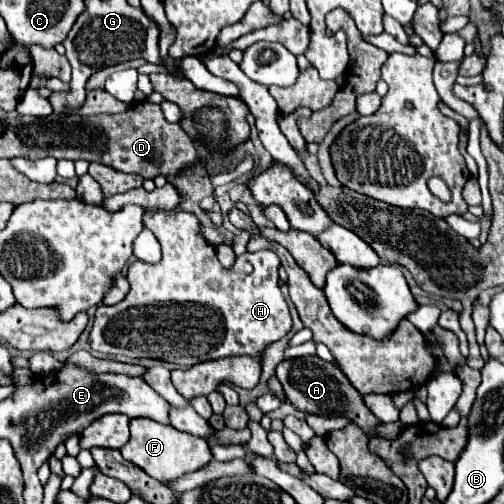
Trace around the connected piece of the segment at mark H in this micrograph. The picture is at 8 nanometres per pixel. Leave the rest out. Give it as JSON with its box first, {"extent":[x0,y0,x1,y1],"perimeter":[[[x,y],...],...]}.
{"extent":[90,210,292,366],"perimeter":[[[154,210],[154,212],[144,212],[144,226],[156,236],[156,240],[160,242],[162,246],[162,260],[158,264],[146,264],[146,262],[140,262],[140,260],[134,260],[128,268],[128,282],[132,282],[132,288],[128,292],[128,296],[114,304],[114,306],[98,306],[96,308],[96,316],[94,316],[94,324],[92,324],[92,330],[90,330],[90,346],[92,350],[98,350],[98,352],[104,352],[104,354],[112,354],[112,356],[128,356],[128,358],[154,358],[154,360],[164,360],[164,362],[174,362],[174,364],[180,364],[180,366],[194,366],[194,364],[200,364],[200,362],[206,362],[206,360],[218,360],[218,358],[226,358],[226,356],[238,356],[238,354],[258,354],[262,352],[268,344],[284,338],[290,328],[292,328],[292,316],[290,316],[290,310],[288,310],[288,304],[280,292],[280,286],[278,286],[278,266],[280,266],[280,260],[274,252],[270,250],[260,250],[260,252],[244,252],[242,256],[236,258],[236,262],[232,264],[232,268],[222,268],[222,264],[218,262],[216,258],[216,248],[212,244],[208,244],[200,234],[198,234],[198,218],[190,212],[162,212],[162,210]]]}

